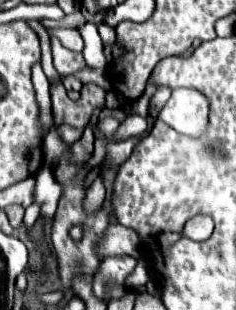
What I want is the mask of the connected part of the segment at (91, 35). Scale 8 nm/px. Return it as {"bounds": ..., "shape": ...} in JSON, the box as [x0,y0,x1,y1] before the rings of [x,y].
{"bounds":[79,23,107,69],"shape":[[[85,23],[83,27],[79,27],[79,31],[83,35],[83,55],[85,55],[87,65],[93,67],[93,69],[97,69],[97,67],[103,69],[107,65],[107,61],[105,61],[105,55],[103,55],[103,43],[101,43],[101,37],[97,33],[97,25]]]}

